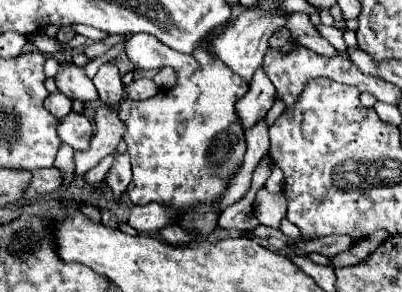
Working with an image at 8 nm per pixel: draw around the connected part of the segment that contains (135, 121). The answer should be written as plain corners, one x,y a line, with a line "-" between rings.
134,34
132,38
128,38
128,44
124,44
124,48
136,68
159,69
161,66
172,66
178,74
174,88
162,90
158,96
148,100
126,100
120,104
118,112
126,124
124,140
128,142
128,154
134,172
134,178
128,186
128,196
138,206
160,202
182,210
182,226
198,230
202,236
206,236
218,224
218,214
212,210
212,202
224,192
228,180
244,160
246,140
234,104
248,92
248,82
240,80
240,76
236,76
224,62
202,48
194,50
192,54
182,54
160,44
154,36
148,34

